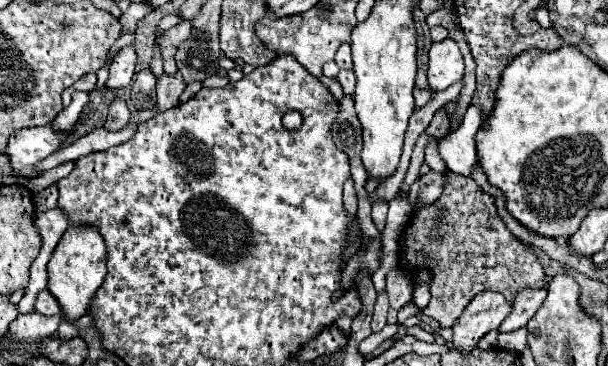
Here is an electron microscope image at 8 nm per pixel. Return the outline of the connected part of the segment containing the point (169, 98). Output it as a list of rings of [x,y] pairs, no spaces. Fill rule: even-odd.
[[[162,73],[162,77],[158,79],[158,107],[162,111],[178,105],[178,97],[182,95],[186,83],[182,79],[180,73],[174,73],[174,75],[166,75]]]

